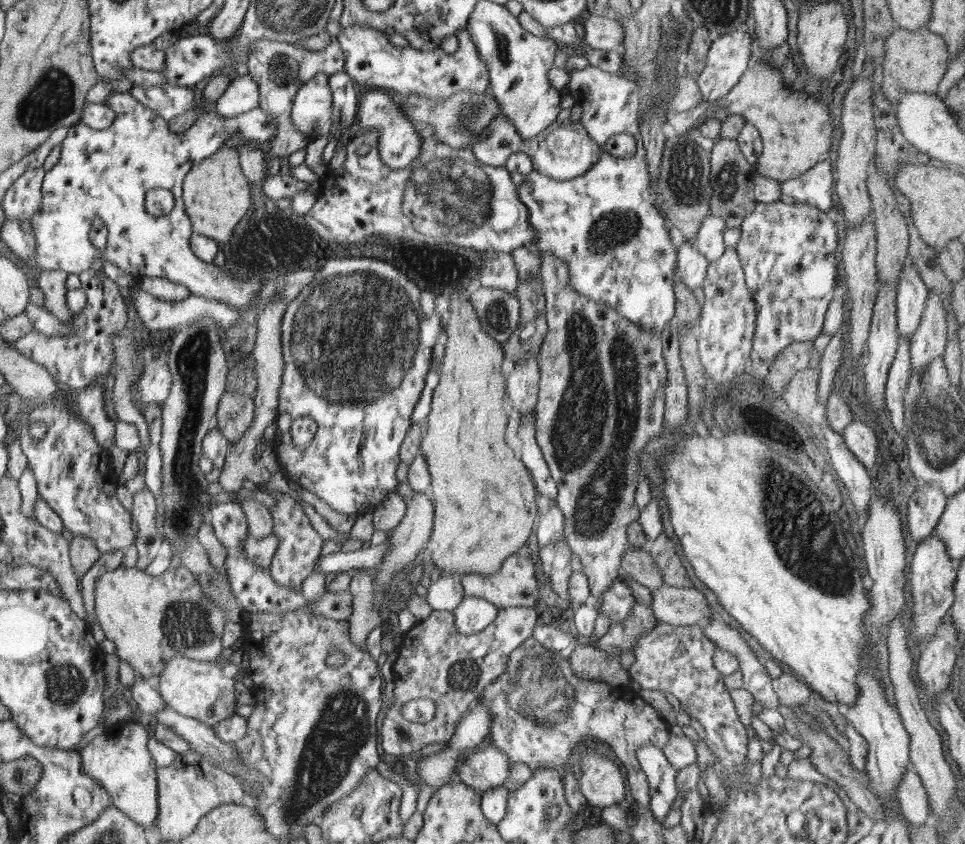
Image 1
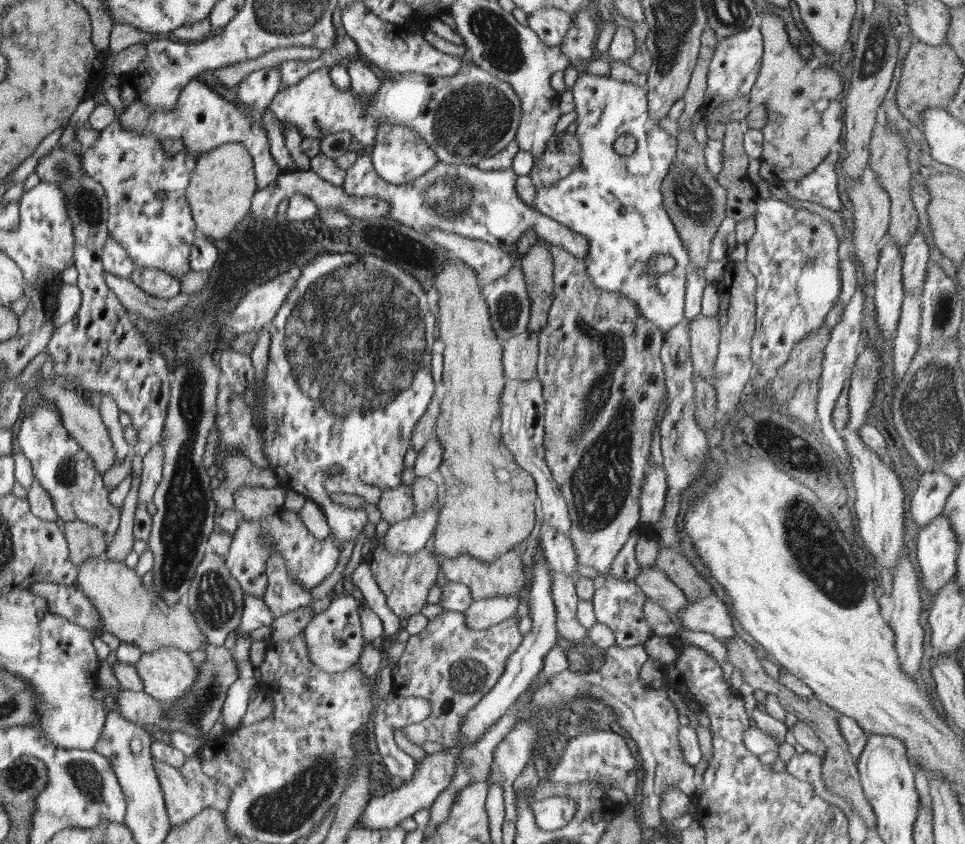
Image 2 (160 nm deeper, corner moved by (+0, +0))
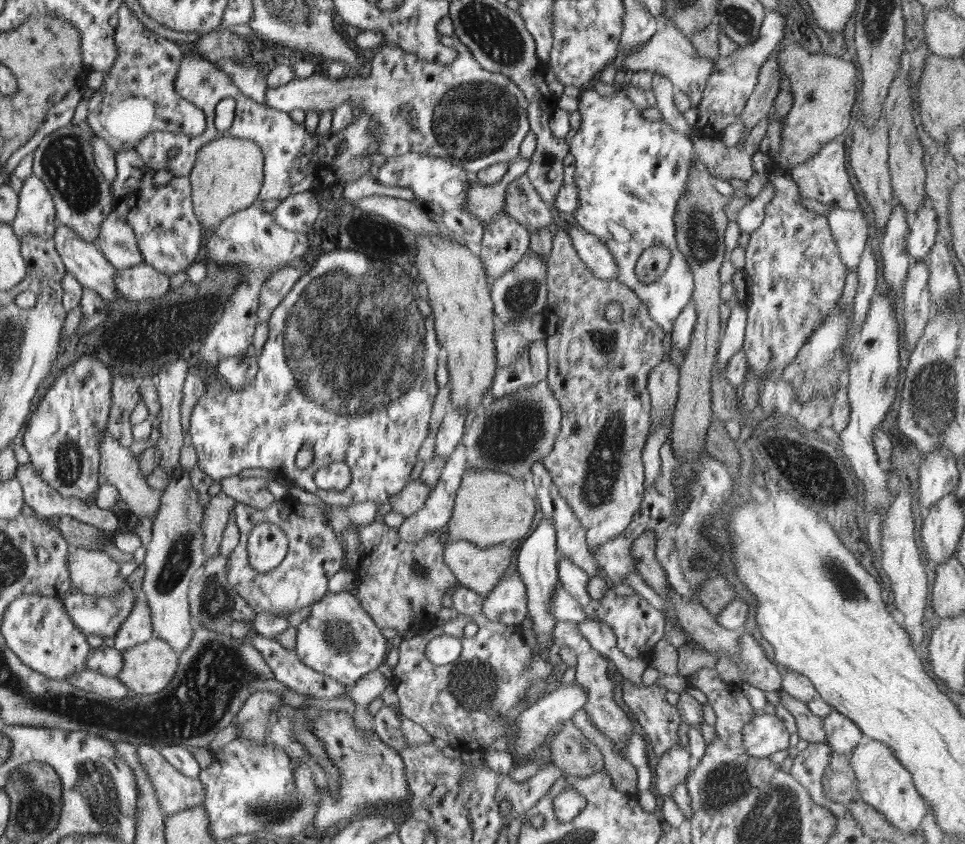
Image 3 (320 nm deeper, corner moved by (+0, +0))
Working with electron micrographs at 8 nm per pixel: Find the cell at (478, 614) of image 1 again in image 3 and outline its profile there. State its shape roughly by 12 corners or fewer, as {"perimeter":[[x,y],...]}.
{"perimeter":[[508,574],[486,595],[482,616],[518,625],[527,616],[526,585]]}

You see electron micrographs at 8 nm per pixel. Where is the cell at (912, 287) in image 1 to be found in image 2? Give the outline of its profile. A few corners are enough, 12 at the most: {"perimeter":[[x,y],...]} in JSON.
{"perimeter":[[916,231],[902,250],[903,290],[923,288],[928,243]]}

